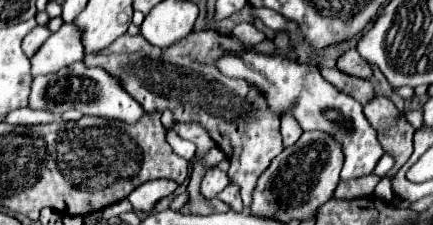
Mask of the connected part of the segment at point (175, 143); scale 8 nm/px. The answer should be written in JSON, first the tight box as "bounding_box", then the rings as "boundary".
{"bounding_box":[166,131,196,159],"boundary":[[[168,131],[166,133],[166,141],[170,143],[170,147],[180,155],[180,157],[184,157],[184,159],[192,159],[192,155],[194,155],[194,151],[196,151],[196,147],[194,147],[194,143],[190,143],[190,141],[186,141],[186,139],[182,139],[178,133],[174,133],[174,131]]]}

